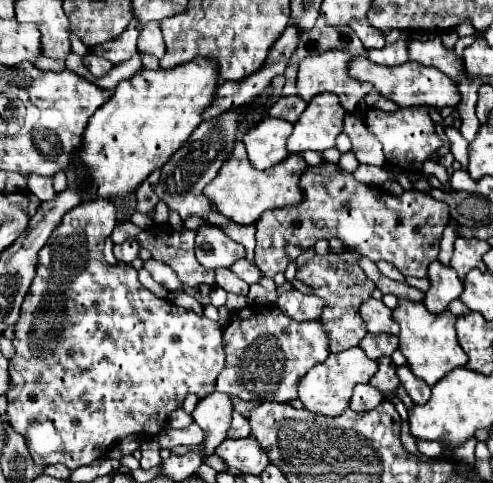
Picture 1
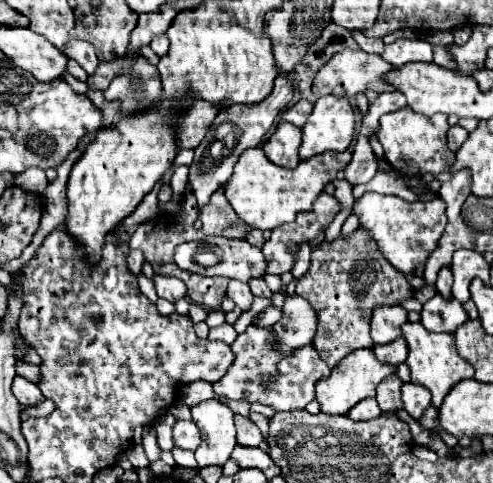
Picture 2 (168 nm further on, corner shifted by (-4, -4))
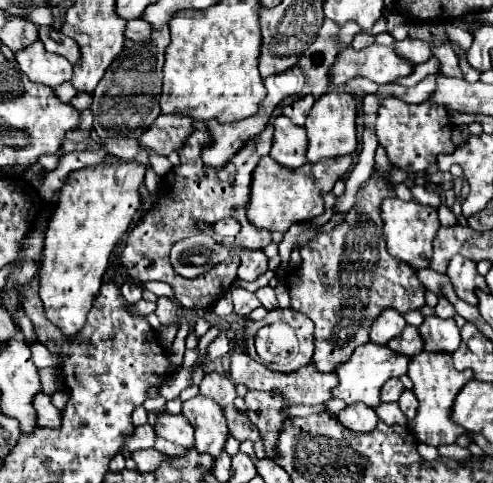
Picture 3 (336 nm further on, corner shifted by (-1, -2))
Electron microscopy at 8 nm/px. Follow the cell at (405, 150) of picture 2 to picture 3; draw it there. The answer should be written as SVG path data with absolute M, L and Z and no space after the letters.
M395 96L385 98L379 106L375 130L379 136L379 144L383 144L383 148L387 150L391 164L405 170L407 174L427 170L437 162L439 154L451 154L457 148L451 140L451 122L447 116L447 108L435 102L423 102L415 106Z

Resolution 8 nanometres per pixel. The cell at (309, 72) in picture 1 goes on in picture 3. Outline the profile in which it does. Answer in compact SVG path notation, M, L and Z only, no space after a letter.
M371 44L363 50L345 48L339 52L335 66L331 68L331 84L343 86L347 80L363 76L377 84L389 84L401 76L409 76L413 64L403 60L393 46Z

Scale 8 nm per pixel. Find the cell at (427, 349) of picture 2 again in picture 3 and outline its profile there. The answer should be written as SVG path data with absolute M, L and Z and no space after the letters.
M419 352L411 358L409 362L409 378L413 380L413 392L419 400L419 408L417 408L417 416L409 422L409 428L413 428L413 434L419 442L429 444L429 446L443 446L443 444L455 444L457 436L461 436L465 432L465 428L457 426L451 420L451 408L455 402L455 396L459 394L459 390L473 380L473 372L471 370L455 370L451 356L449 354L427 354L427 352Z

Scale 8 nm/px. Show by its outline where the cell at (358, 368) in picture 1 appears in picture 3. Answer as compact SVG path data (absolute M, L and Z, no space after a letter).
M367 342L363 346L357 346L355 354L337 368L337 376L339 376L339 386L333 390L333 398L341 398L347 404L355 404L355 402L363 402L367 406L377 406L379 404L379 390L381 386L395 376L403 376L407 374L407 364L409 364L409 356L397 354L393 350L389 350L387 346L379 346L373 342Z

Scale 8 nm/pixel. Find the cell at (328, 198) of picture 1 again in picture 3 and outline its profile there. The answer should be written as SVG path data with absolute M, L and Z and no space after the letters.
M387 198L383 200L381 206L381 214L383 214L383 234L387 240L387 250L401 258L403 262L407 262L409 266L413 266L415 270L421 268L429 268L431 258L433 258L433 240L435 234L439 230L439 220L437 220L437 212L431 206L423 206L417 202L403 202L399 198Z

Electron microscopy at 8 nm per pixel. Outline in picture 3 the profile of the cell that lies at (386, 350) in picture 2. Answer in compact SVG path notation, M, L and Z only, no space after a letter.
M405 326L403 334L395 340L391 340L387 344L391 350L395 350L397 354L407 354L407 356L415 356L423 350L423 338L419 334L419 330L415 326Z

